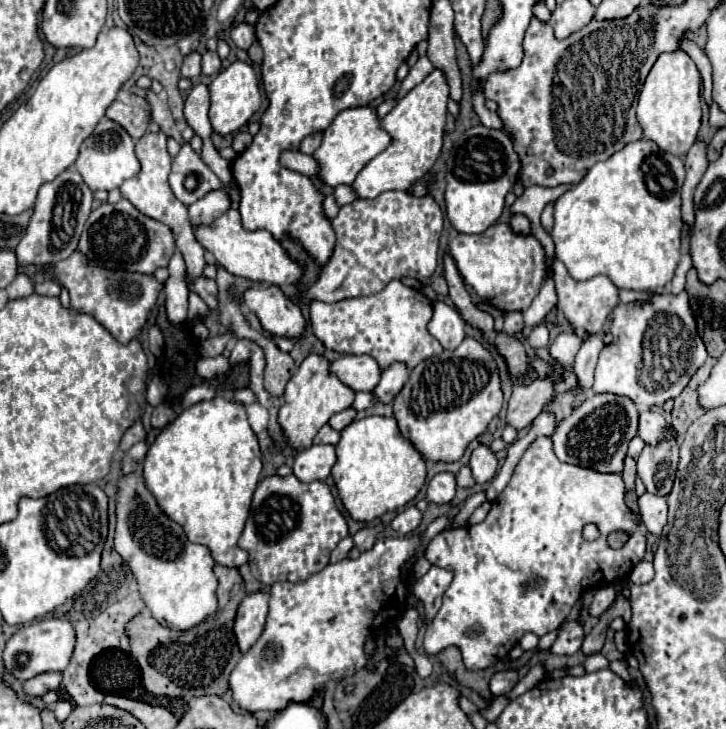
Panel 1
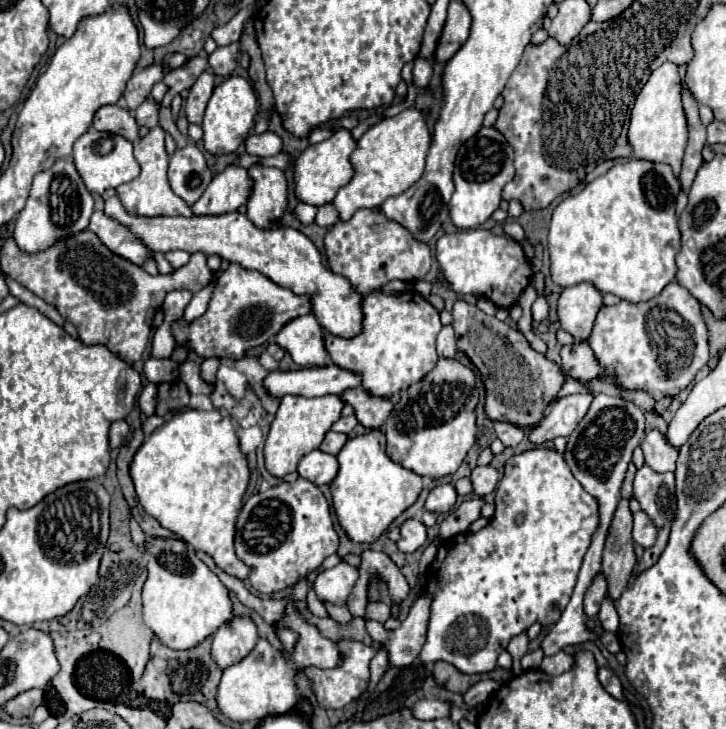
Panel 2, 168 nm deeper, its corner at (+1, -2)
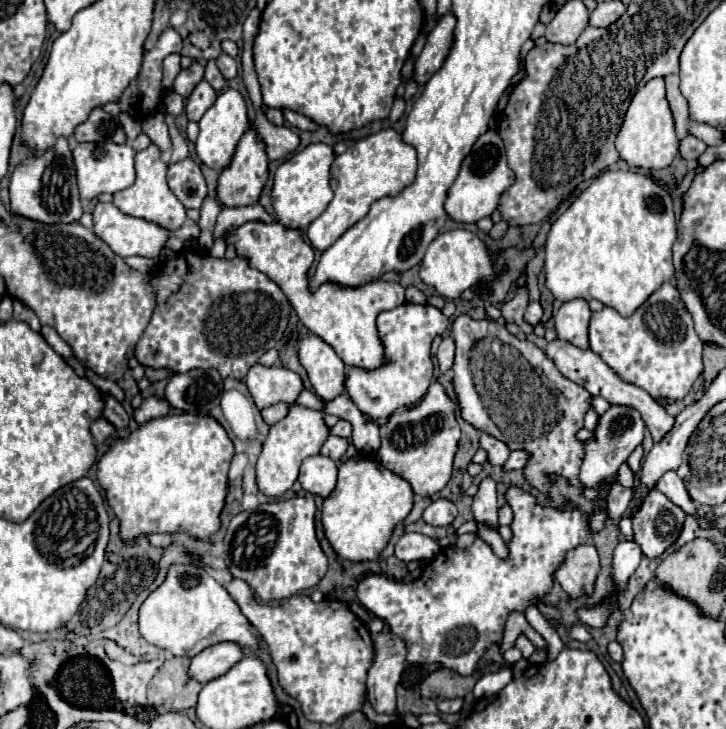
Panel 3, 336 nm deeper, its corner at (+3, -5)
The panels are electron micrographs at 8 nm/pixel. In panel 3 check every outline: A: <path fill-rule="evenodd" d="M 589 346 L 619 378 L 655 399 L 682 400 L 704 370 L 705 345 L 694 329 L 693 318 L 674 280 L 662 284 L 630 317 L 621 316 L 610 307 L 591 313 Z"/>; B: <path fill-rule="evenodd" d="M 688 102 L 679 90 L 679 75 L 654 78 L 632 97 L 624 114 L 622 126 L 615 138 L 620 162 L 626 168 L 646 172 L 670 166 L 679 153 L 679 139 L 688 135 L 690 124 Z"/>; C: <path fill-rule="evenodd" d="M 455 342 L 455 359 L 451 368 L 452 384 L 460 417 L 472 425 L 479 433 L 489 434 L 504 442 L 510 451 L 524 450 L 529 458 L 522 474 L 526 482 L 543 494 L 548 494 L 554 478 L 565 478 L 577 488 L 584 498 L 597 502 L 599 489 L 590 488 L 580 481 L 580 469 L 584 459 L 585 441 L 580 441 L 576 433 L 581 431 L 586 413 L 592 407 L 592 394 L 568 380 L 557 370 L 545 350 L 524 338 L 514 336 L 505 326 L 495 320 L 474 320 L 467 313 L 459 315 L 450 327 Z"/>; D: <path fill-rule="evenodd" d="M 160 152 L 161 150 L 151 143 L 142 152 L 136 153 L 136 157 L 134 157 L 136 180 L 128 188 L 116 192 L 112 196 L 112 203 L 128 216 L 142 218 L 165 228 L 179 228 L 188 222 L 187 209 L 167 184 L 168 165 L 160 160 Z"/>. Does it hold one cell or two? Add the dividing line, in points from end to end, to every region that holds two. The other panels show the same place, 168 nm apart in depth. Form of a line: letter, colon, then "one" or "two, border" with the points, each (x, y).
A: one
B: two, border (663, 77), (665, 99), (673, 117), (674, 130), (678, 139)
C: one
D: one

